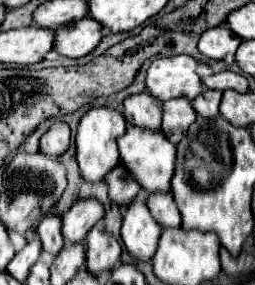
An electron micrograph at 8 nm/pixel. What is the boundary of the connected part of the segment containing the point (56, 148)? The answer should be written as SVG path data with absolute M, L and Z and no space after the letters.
M62 121L52 123L52 127L40 139L40 151L48 155L62 155L70 145L70 127Z

